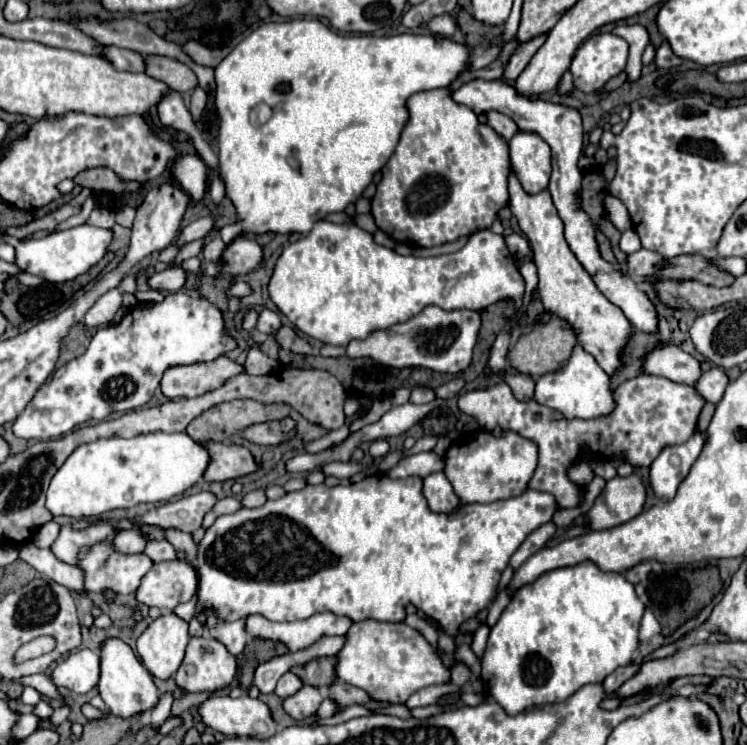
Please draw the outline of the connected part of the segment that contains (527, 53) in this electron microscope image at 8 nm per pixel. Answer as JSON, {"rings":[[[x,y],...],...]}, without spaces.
{"rings":[[[538,34],[536,38],[532,38],[532,42],[522,42],[514,50],[514,54],[512,54],[512,58],[510,58],[510,62],[508,62],[506,70],[504,70],[504,80],[514,82],[518,78],[518,74],[528,66],[528,62],[536,54],[536,50],[546,42],[546,38],[548,38],[548,34]]]}

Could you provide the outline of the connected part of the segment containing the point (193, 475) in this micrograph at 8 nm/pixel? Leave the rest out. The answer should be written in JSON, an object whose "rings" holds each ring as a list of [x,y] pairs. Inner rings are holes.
{"rings":[[[152,432],[152,434],[138,434],[134,438],[98,438],[96,442],[78,446],[68,460],[60,466],[54,474],[52,484],[48,488],[46,508],[54,516],[70,516],[70,518],[94,518],[102,516],[104,512],[112,512],[118,508],[132,508],[144,502],[168,502],[174,496],[182,494],[184,490],[192,488],[196,482],[204,478],[204,470],[208,468],[210,454],[204,450],[200,442],[190,438],[186,432]]]}

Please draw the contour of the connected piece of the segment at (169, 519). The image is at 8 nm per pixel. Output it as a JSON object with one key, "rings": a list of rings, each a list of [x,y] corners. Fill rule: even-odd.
{"rings":[[[200,492],[194,496],[186,496],[176,502],[168,502],[148,510],[142,516],[134,516],[132,524],[140,532],[140,524],[160,526],[160,528],[176,528],[182,532],[194,532],[202,526],[204,516],[214,508],[216,496],[212,492]]]}

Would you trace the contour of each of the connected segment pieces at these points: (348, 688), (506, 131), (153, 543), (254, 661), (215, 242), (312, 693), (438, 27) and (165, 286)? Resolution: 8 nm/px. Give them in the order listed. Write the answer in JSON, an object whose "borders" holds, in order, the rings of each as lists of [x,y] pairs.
{"borders":[[[[336,680],[330,686],[330,696],[340,706],[352,706],[352,704],[368,704],[368,702],[372,702],[372,698],[370,698],[370,694],[366,690],[356,688],[352,684],[346,684],[346,682],[340,682],[340,680]]],[[[496,110],[486,112],[486,118],[488,118],[488,126],[492,126],[504,140],[510,140],[518,130],[518,126],[516,126],[516,122],[512,118],[508,118],[508,116],[504,116],[504,114],[496,112]]],[[[148,540],[146,542],[146,550],[144,554],[148,554],[154,562],[162,562],[168,558],[176,558],[176,550],[168,544],[168,540]]],[[[252,640],[246,644],[242,656],[238,656],[238,680],[240,680],[240,688],[244,692],[248,692],[252,688],[252,678],[254,678],[254,670],[260,662],[268,662],[268,658],[274,658],[276,650],[274,650],[274,642],[268,640]]],[[[216,236],[216,238],[212,238],[212,240],[204,246],[202,254],[204,254],[206,262],[214,262],[214,260],[220,260],[220,256],[222,256],[224,250],[226,250],[226,244],[222,242],[220,236]]],[[[304,686],[300,692],[284,700],[284,710],[288,712],[290,718],[302,722],[316,716],[320,704],[322,704],[322,694],[318,692],[318,688]]],[[[442,14],[442,16],[436,16],[428,22],[428,28],[438,34],[438,36],[452,36],[456,30],[458,30],[458,24],[456,24],[456,18],[450,16],[450,14]]],[[[168,268],[168,270],[164,270],[164,272],[158,272],[158,274],[152,274],[150,278],[148,278],[148,284],[156,290],[166,290],[166,292],[178,292],[178,290],[182,290],[184,288],[184,284],[186,284],[186,278],[188,278],[188,274],[186,274],[186,270],[184,268]]]]}

